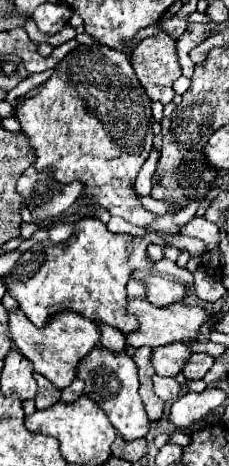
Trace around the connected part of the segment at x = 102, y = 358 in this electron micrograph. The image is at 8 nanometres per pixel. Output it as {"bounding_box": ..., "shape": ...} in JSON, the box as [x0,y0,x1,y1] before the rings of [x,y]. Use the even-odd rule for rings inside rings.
{"bounding_box":[80,348,150,442],"shape":[[[94,348],[84,362],[80,362],[80,378],[86,382],[86,396],[92,398],[100,410],[106,412],[112,426],[118,430],[118,434],[132,442],[136,438],[144,438],[150,430],[150,420],[146,416],[146,410],[140,402],[138,394],[138,370],[134,360],[122,352],[122,354],[110,354],[106,348]]]}

